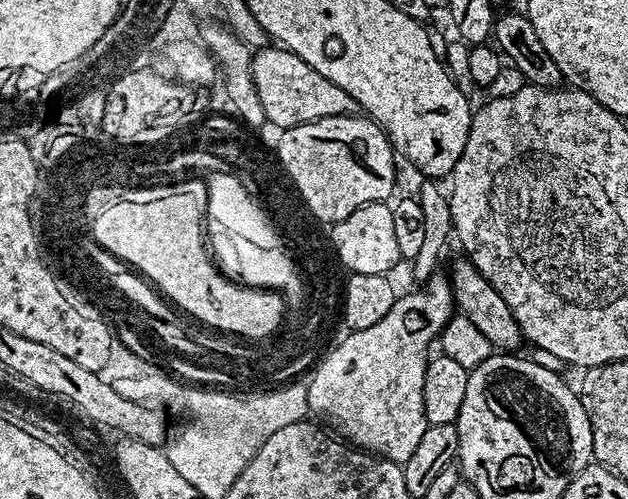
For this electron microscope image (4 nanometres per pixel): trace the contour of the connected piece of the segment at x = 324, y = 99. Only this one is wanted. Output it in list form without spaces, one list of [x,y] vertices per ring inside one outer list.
[[[265,47],[252,53],[252,79],[261,99],[262,108],[269,126],[277,125],[277,130],[293,129],[311,121],[321,121],[327,117],[346,117],[357,112],[358,106],[338,83],[330,83],[326,75],[318,75],[310,63],[283,47]]]

